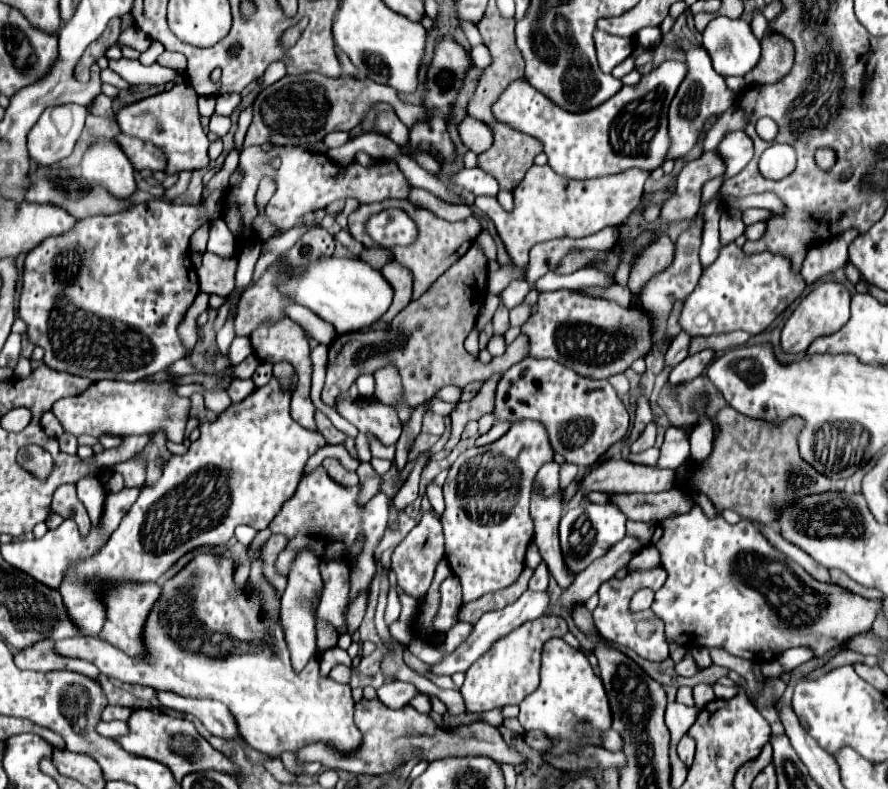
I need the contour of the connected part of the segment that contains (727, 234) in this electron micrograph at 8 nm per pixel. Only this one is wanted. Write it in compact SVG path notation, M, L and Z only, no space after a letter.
M721 219L721 245L727 245L735 241L739 235L743 235L745 225L741 219Z

